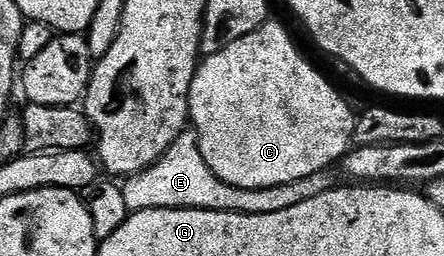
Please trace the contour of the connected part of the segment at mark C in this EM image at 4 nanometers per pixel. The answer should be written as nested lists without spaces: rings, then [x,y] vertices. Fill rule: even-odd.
[[[276,22],[265,24],[255,34],[231,42],[219,54],[198,63],[189,91],[189,118],[207,166],[223,182],[240,188],[283,186],[283,182],[299,182],[299,178],[332,169],[354,143],[355,112],[301,57],[288,30]]]

